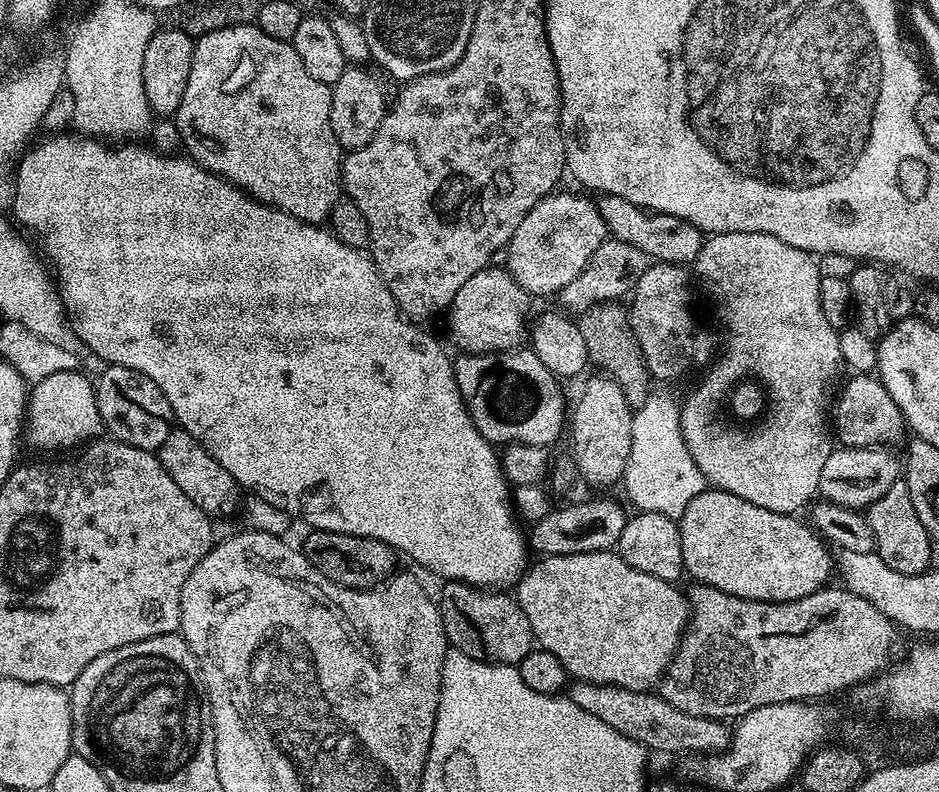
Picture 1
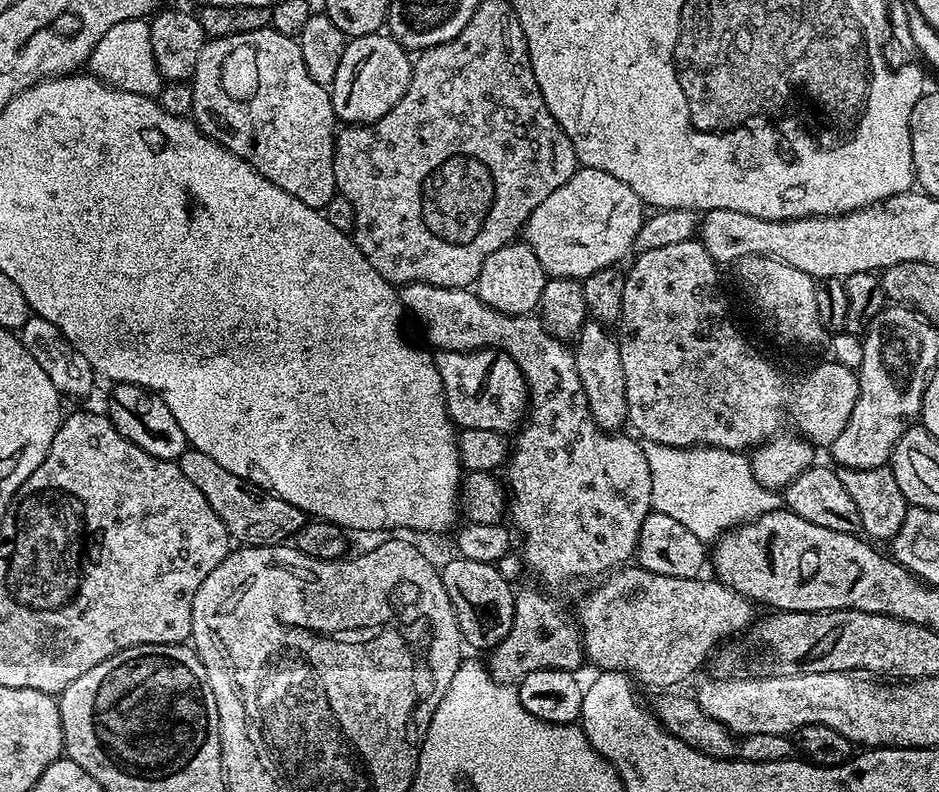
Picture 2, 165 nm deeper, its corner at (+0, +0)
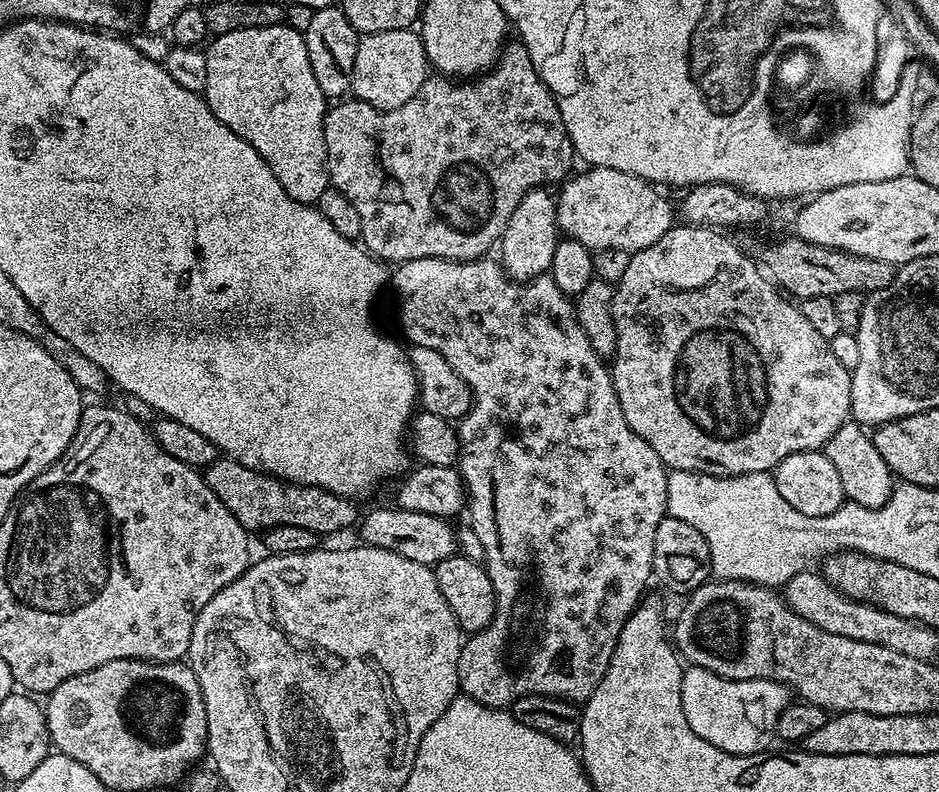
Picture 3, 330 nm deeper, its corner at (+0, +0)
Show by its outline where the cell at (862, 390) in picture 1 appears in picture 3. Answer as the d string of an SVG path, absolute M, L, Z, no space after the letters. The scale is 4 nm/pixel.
M685 224L673 226L666 234L662 234L662 238L658 238L658 242L654 242L654 246L646 246L646 250L631 253L630 266L626 266L626 274L622 274L622 278L616 283L612 293L612 317L616 327L616 355L611 357L610 371L614 382L614 390L618 394L618 402L622 406L622 414L626 418L630 430L634 430L634 434L638 434L638 438L650 442L650 446L654 446L654 454L658 454L658 458L669 469L681 468L691 472L705 472L711 476L741 476L742 474L754 474L755 472L771 473L782 462L782 458L790 458L790 454L814 452L823 449L824 444L834 434L834 430L838 430L838 426L849 423L852 415L852 373L849 368L842 366L842 362L838 362L838 358L834 358L828 341L822 338L822 334L818 334L818 330L814 330L814 326L810 326L810 322L806 322L806 318L800 313L799 307L787 295L778 291L776 285L754 263L753 257L751 255L747 256L738 245L731 244L724 236L727 235L723 231L714 228Z

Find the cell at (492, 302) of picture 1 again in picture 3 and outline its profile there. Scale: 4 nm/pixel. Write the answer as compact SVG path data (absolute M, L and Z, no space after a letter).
M535 188L528 192L522 202L518 202L518 210L510 214L510 222L506 222L506 230L500 235L499 263L505 276L509 280L523 282L532 280L535 276L545 275L552 267L554 250L558 243L558 229L556 227L557 197L551 196L548 188Z

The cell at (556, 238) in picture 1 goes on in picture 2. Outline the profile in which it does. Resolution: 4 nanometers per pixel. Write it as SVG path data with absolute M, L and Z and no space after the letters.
M580 166L567 182L546 198L546 202L542 202L542 206L532 211L526 225L526 243L538 254L538 260L549 277L568 276L572 280L583 281L585 276L594 274L594 270L619 265L619 260L628 251L633 251L645 219L644 201L634 194L634 190L630 190L630 186L626 186L626 182L614 178L614 174L606 174L606 170Z

